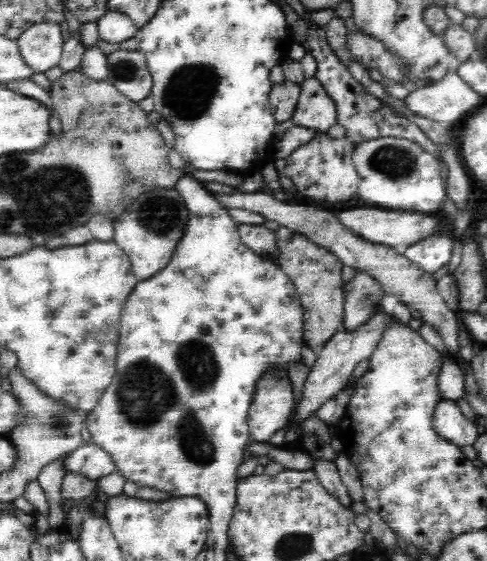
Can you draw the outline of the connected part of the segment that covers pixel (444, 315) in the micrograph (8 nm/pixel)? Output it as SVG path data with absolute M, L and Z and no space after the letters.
M235 192L235 194L217 193L216 200L228 212L232 209L241 209L257 214L262 214L265 221L277 222L292 232L299 233L312 241L315 245L330 250L345 266L356 268L383 287L384 293L396 296L404 305L411 305L415 311L421 313L423 322L431 325L443 337L446 354L458 352L461 347L457 337L461 324L456 319L456 314L447 306L444 298L439 294L436 280L431 273L421 270L405 255L401 255L391 246L375 245L366 239L349 231L339 222L339 218L327 210L323 210L317 203L291 205L276 200L271 192Z

